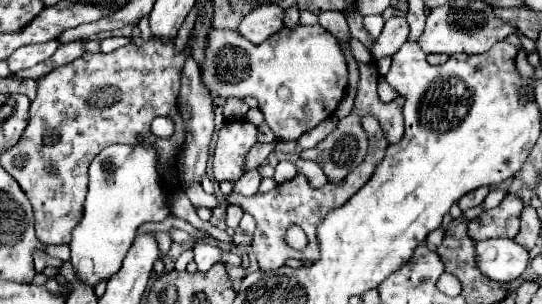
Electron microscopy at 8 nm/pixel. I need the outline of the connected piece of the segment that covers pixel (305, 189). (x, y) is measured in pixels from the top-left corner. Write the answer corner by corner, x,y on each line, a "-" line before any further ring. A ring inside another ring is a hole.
363,116
361,118
361,126
369,138
369,152
363,160
361,166
357,166
353,172
349,172
349,176
337,184
331,184
327,182
325,186
321,188
313,188
307,180
307,176
303,174
297,174
293,180
289,182
283,182
283,184
277,184
271,192
267,194
255,194
255,196
241,196
241,194
231,194
227,196
227,204
239,204
245,212
253,214
255,222
257,222
257,230
255,230
255,236
253,236
253,244
251,244
251,250
257,258
257,264
261,270
275,270
275,268
281,268
285,264
287,258
297,258
297,260
311,260
315,262
319,258
319,248
317,248
317,242
315,242
315,230
319,226
319,222
331,212
335,210
337,206
343,206
373,174
375,166
383,160
385,156
385,148
389,146
383,130
381,130
381,124
375,116
-
291,224
297,224
303,228
303,232
307,234
307,248
305,250
293,250
285,244
285,230
291,226

